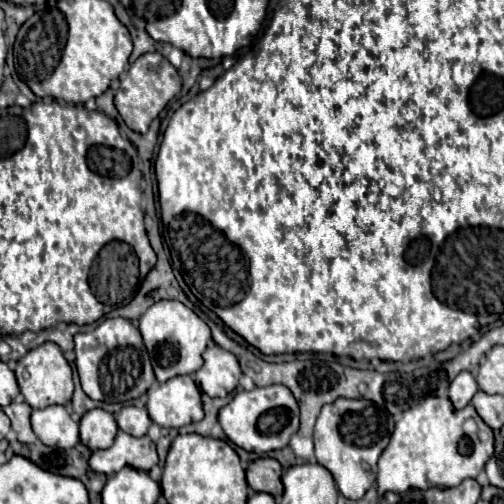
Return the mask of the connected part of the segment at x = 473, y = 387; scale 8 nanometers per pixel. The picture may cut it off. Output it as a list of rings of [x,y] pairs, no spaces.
[[[460,372],[452,384],[450,384],[450,402],[454,404],[456,410],[464,408],[472,396],[478,392],[478,384],[470,372]]]

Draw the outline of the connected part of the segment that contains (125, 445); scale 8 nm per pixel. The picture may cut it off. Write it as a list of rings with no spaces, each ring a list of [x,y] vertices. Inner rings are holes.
[[[118,432],[114,444],[108,450],[92,452],[88,464],[94,472],[106,476],[120,472],[124,466],[132,466],[148,472],[154,464],[158,464],[158,454],[156,454],[156,446],[148,436],[134,438],[128,436],[126,432]]]

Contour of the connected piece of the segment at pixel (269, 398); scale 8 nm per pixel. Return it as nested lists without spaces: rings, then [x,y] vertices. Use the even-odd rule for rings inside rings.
[[[266,386],[266,388],[254,388],[252,392],[236,392],[234,398],[220,410],[218,422],[230,442],[236,446],[248,450],[248,452],[270,452],[284,448],[292,434],[296,432],[300,420],[298,420],[298,404],[284,386]]]

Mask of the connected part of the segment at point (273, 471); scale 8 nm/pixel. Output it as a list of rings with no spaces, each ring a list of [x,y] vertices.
[[[260,458],[252,462],[246,470],[246,480],[248,486],[254,492],[266,492],[274,498],[282,496],[282,466],[274,458]]]

